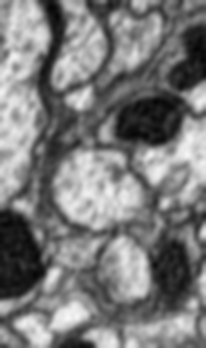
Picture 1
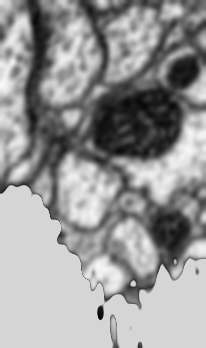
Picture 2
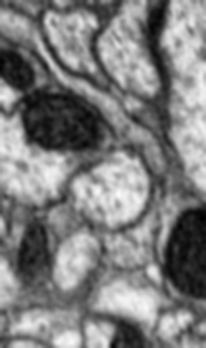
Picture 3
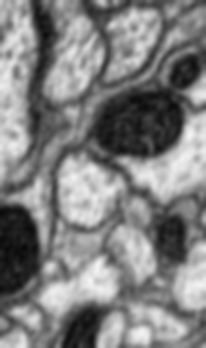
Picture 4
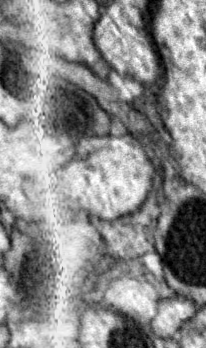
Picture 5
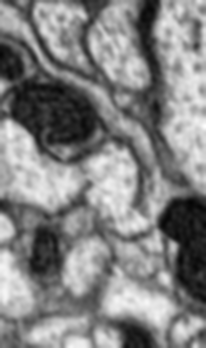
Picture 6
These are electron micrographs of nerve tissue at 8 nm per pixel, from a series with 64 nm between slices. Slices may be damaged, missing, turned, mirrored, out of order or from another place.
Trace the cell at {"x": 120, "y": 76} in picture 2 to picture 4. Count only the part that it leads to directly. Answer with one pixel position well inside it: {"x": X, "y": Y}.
{"x": 131, "y": 34}

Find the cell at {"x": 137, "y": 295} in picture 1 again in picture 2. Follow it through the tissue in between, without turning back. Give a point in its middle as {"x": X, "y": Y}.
{"x": 130, "y": 240}

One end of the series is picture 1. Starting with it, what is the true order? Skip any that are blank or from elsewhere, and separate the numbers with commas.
1, 5, 3, 6, 4, 2

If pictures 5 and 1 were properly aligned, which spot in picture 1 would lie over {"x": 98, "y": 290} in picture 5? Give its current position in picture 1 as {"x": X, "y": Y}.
{"x": 105, "y": 302}

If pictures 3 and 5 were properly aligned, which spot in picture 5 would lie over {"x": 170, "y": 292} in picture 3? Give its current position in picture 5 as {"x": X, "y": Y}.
{"x": 169, "y": 280}

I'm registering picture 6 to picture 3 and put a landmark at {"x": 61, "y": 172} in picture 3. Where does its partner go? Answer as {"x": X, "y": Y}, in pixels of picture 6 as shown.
{"x": 72, "y": 181}

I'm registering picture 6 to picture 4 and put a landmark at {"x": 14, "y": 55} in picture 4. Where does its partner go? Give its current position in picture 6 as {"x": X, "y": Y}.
{"x": 180, "y": 46}

